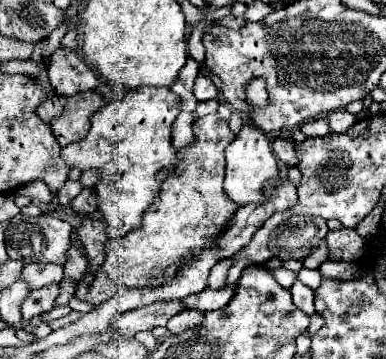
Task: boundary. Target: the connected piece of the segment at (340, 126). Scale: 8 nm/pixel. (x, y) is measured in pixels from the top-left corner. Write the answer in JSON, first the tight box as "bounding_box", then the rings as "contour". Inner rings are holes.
{"bounding_box":[324,111,356,133],"contour":[[[332,111],[332,115],[326,115],[324,119],[328,121],[332,133],[344,133],[348,127],[356,123],[356,115],[350,115],[346,111]]]}

